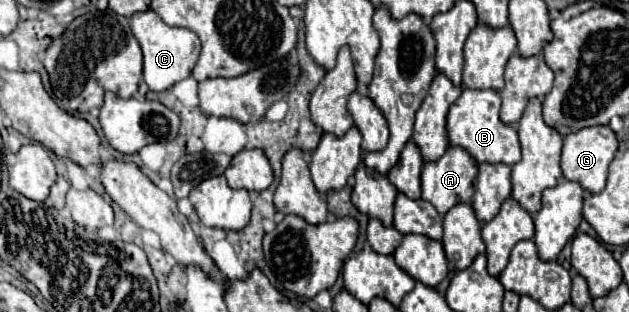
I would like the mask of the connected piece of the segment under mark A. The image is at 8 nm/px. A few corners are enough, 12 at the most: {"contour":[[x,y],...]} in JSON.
{"contour":[[448,147],[422,169],[422,199],[440,215],[470,203],[478,165]]}

